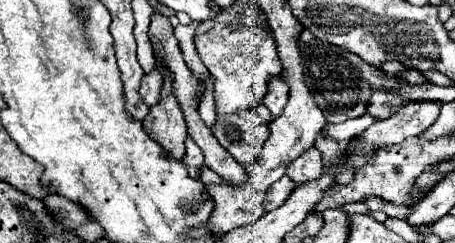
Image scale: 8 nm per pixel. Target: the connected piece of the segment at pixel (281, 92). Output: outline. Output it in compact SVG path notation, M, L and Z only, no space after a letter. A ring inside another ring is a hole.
M274 76L268 80L268 92L264 98L264 106L272 112L272 118L278 118L288 102L288 84L284 84L282 76Z

